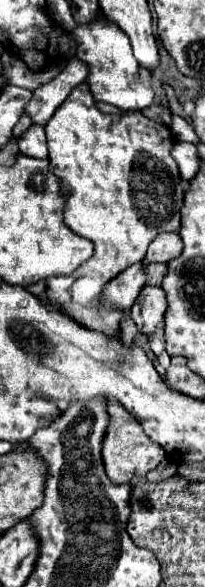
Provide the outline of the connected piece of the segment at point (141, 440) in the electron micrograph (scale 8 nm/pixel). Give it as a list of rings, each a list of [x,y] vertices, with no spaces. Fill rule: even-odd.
[[[108,401],[108,429],[106,429],[106,437],[102,441],[102,461],[104,461],[104,469],[106,475],[110,477],[110,481],[114,483],[138,483],[140,479],[146,477],[148,471],[152,471],[164,457],[164,449],[150,441],[144,433],[142,427],[138,425],[138,421],[116,401]]]

